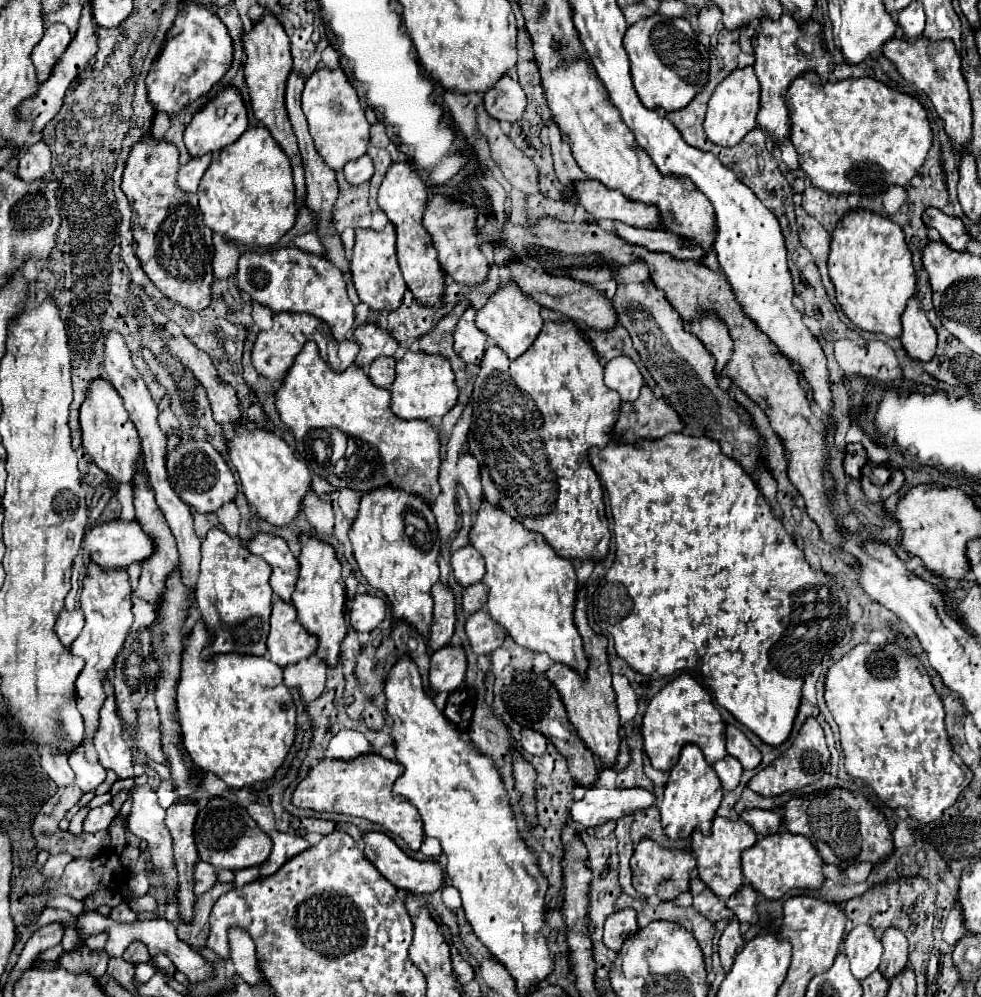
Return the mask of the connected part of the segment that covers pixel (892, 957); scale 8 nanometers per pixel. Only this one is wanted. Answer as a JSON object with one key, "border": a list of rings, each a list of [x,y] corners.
{"border":[[[885,930],[881,936],[883,944],[883,960],[879,966],[879,972],[891,980],[901,974],[901,970],[907,968],[907,938],[901,930]]]}

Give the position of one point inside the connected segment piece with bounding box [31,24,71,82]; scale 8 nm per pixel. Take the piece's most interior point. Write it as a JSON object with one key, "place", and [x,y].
{"place":[57,37]}

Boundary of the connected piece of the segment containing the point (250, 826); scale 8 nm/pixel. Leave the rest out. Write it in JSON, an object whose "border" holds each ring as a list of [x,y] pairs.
{"border":[[[223,798],[209,800],[207,806],[199,812],[195,822],[195,842],[201,860],[211,862],[215,868],[243,870],[257,866],[269,858],[271,838],[251,820],[245,808],[239,808]]]}

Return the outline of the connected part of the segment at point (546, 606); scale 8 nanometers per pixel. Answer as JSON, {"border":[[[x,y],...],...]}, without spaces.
{"border":[[[485,500],[471,528],[471,544],[487,564],[483,578],[489,586],[487,612],[505,626],[519,646],[531,652],[543,652],[553,662],[571,666],[581,678],[587,678],[587,654],[573,618],[579,590],[573,562],[561,558],[541,534],[523,530],[505,510]]]}

